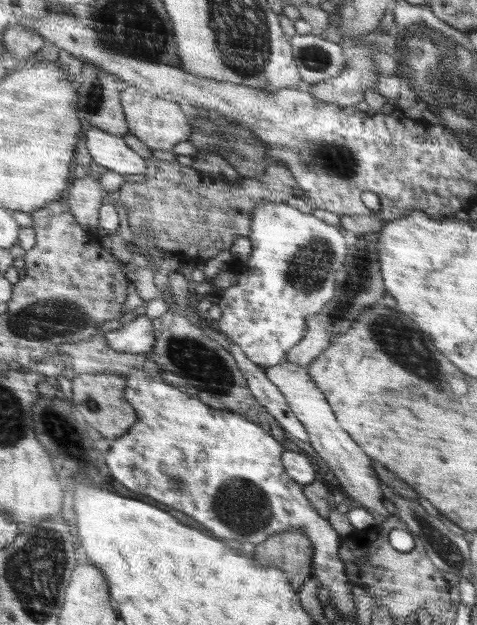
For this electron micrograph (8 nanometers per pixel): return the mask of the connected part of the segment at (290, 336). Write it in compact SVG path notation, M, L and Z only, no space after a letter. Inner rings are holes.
M263 202L257 204L253 210L251 216L251 231L248 236L249 242L251 243L251 252L245 259L233 258L228 266L228 269L232 271L238 278L238 282L234 286L230 286L224 290L217 305L222 310L222 317L219 320L215 320L216 330L222 334L225 334L227 339L230 339L232 343L238 345L245 352L246 358L254 361L254 364L259 365L262 369L268 369L270 366L276 366L281 364L283 359L288 353L308 332L308 325L306 324L306 318L314 317L316 314L322 311L322 306L326 302L332 300L334 296L334 284L336 284L336 272L342 268L346 256L346 244L344 244L344 236L340 232L340 228L336 226L330 226L325 220L319 219L316 215L310 213L302 213L300 210L293 208L287 203L281 202Z

